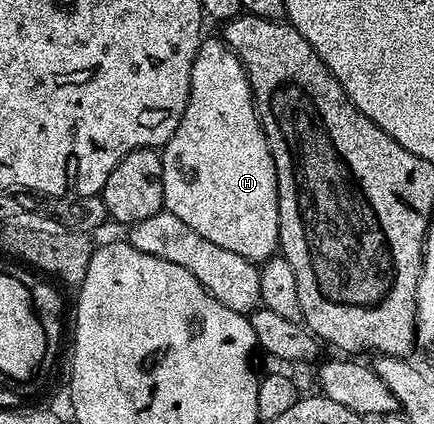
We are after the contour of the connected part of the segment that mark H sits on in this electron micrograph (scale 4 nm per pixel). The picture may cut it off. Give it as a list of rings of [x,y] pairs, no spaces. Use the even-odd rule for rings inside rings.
[[[203,39],[198,46],[198,53],[192,62],[192,78],[190,79],[190,97],[186,103],[186,109],[182,115],[182,121],[172,134],[172,138],[161,149],[162,157],[162,198],[165,211],[176,214],[180,222],[184,222],[196,234],[208,238],[208,242],[216,242],[216,246],[224,246],[224,250],[232,250],[244,258],[255,262],[270,259],[275,255],[279,247],[278,242],[278,175],[274,169],[274,159],[270,153],[270,144],[266,141],[266,133],[262,131],[262,126],[256,111],[254,93],[250,90],[250,79],[246,77],[246,69],[238,61],[238,55],[227,46],[225,39],[210,40]]]

